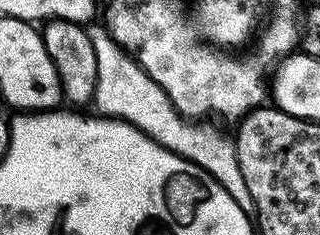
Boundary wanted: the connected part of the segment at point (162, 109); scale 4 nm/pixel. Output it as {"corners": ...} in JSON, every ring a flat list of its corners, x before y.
{"corners":[[108,33,96,35,97,51,97,85,95,87,95,106,102,115,120,118,122,122,130,122,163,148,183,156,189,162,203,168,243,208,250,216,256,215,255,200,251,200,251,192,247,192,247,180,243,180,243,172,239,172,237,159,237,143,232,137,220,138,204,121,184,118,171,104,167,92,151,80,151,76,119,45,118,39]]}

